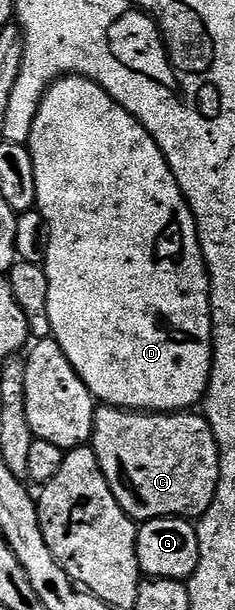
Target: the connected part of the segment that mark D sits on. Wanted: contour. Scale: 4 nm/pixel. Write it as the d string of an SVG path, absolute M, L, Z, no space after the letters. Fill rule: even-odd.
M66 76L58 78L41 98L33 126L29 130L27 147L30 156L33 158L35 188L37 189L36 209L41 211L42 216L45 217L45 222L49 225L49 243L47 244L47 256L43 265L47 272L47 316L51 316L51 328L53 329L51 336L57 341L59 348L63 348L67 360L71 360L75 372L83 380L83 384L87 384L87 388L93 393L93 397L98 403L115 406L119 410L156 412L159 414L192 411L196 407L193 405L196 402L198 405L205 397L205 390L209 387L209 373L213 367L213 317L211 316L211 304L209 303L209 269L205 267L205 257L201 254L201 245L197 235L197 221L193 219L191 208L187 204L187 200L163 156L159 144L155 144L155 140L149 135L147 128L143 128L143 124L139 124L139 120L135 120L135 116L131 116L126 112L99 84L95 84L90 78Z

